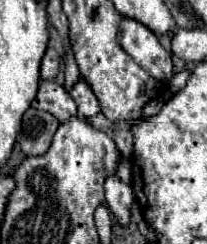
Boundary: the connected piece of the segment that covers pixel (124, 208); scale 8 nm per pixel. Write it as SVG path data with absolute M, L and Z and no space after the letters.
M117 175L105 179L105 201L119 225L129 225L129 207L133 203L133 189L123 183Z

